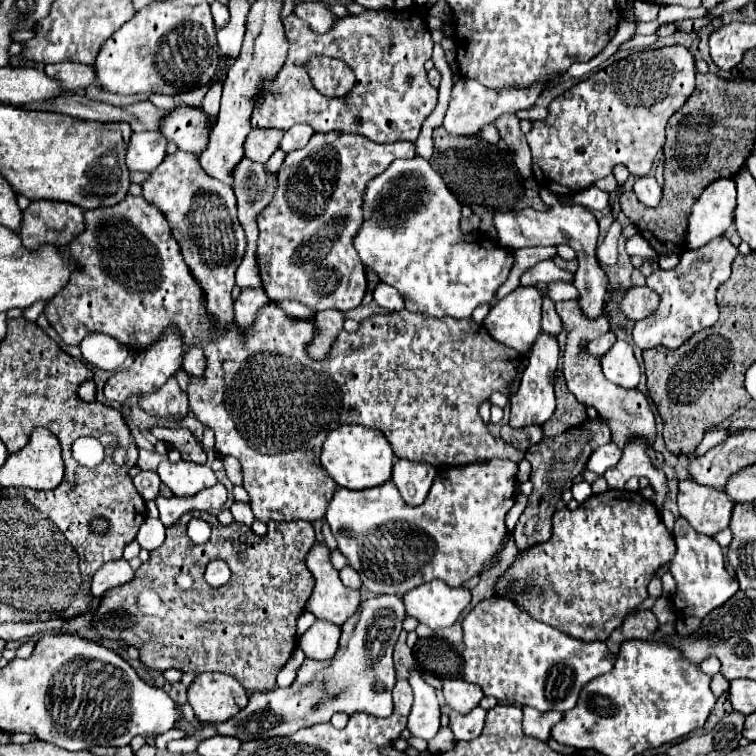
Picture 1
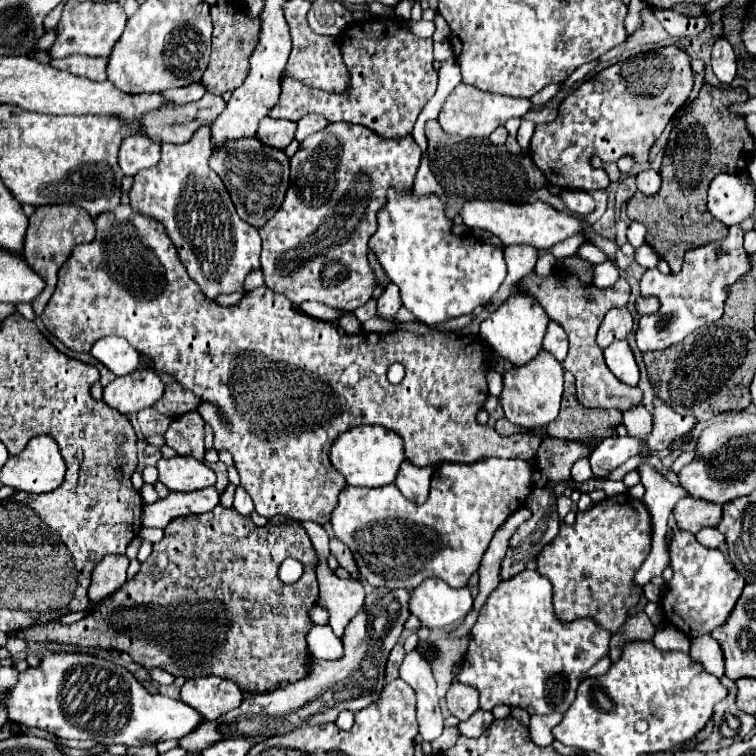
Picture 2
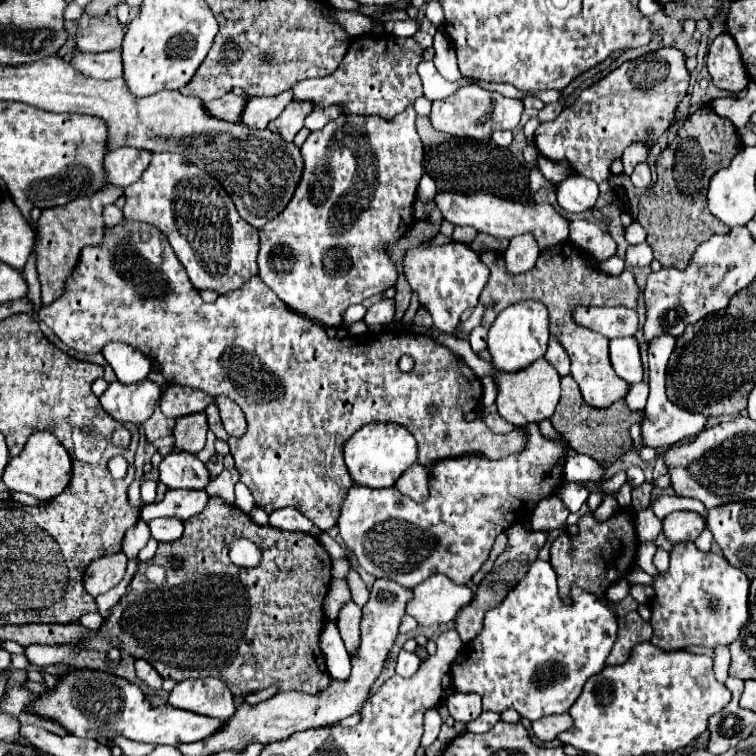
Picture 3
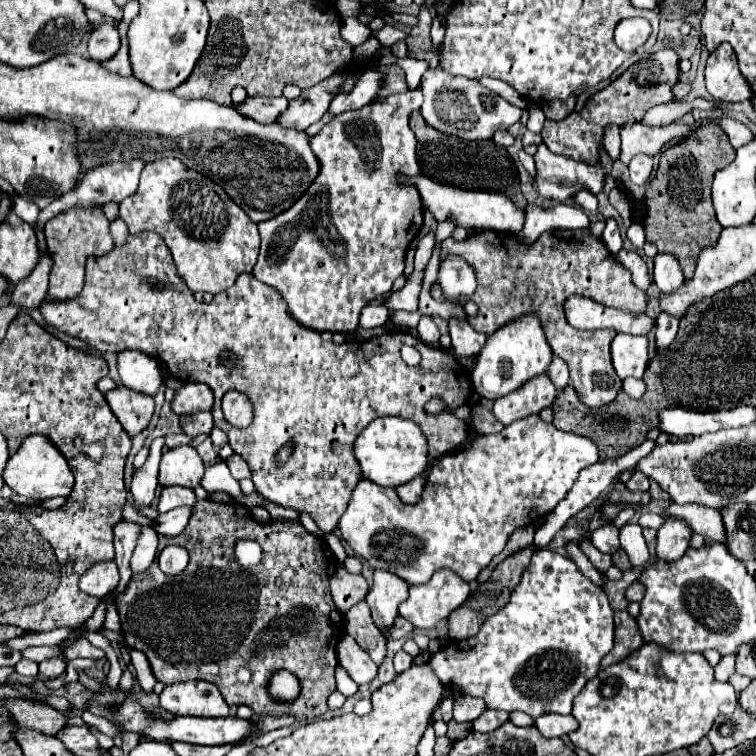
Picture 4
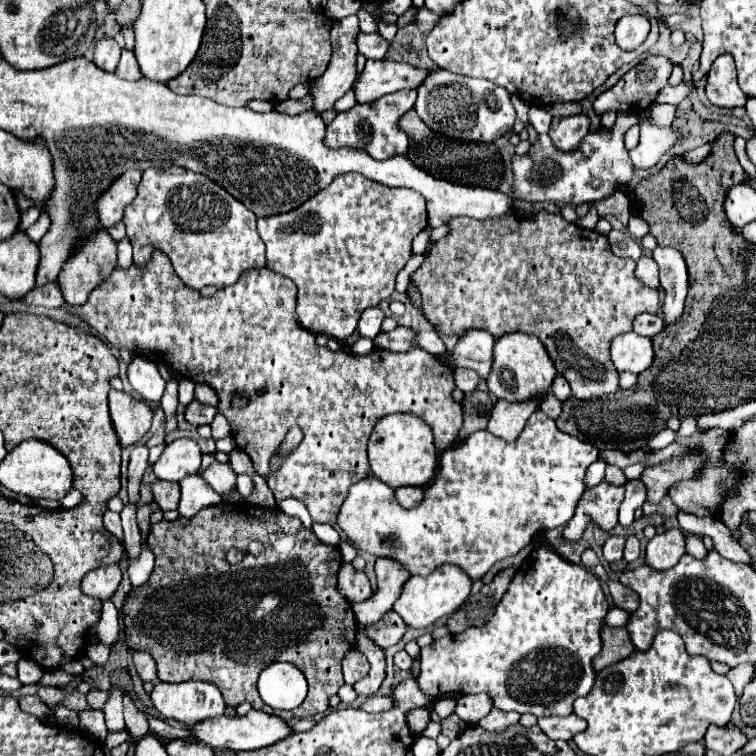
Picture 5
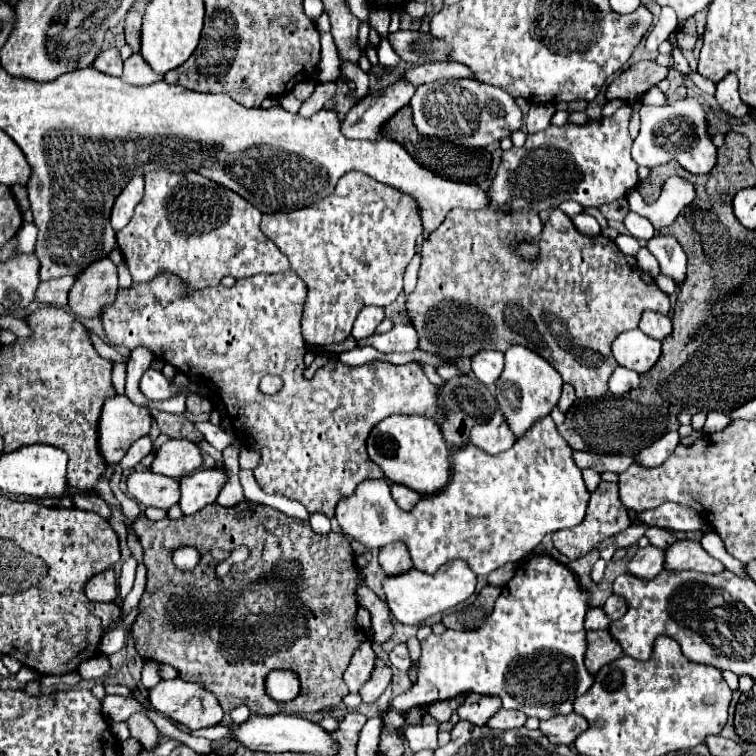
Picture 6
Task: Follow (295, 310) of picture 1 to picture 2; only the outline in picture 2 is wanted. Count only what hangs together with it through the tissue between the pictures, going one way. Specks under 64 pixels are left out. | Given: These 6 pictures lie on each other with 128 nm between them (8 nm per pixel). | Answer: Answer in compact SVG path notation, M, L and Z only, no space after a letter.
M304 302L304 304L300 304L300 312L304 312L306 316L324 320L324 322L336 322L336 318L340 318L344 314L340 310L332 310L328 306L324 306L324 304L318 304L318 302Z

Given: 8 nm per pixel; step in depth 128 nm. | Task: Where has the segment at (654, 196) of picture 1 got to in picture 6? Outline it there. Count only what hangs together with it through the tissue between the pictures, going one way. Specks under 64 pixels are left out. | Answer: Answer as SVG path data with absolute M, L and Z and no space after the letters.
M692 98L678 100L668 106L646 106L638 110L640 114L640 134L632 144L632 158L638 166L656 168L670 160L676 160L692 174L708 174L708 168L716 164L716 148L706 132L706 116L700 104Z

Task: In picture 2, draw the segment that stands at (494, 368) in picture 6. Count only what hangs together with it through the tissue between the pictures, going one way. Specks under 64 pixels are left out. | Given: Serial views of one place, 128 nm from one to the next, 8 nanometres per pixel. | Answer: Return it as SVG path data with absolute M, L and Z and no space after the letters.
M388 188L388 200L378 212L378 230L372 234L368 248L376 254L390 282L400 288L404 308L424 324L438 324L470 314L476 306L486 304L498 292L506 276L504 250L492 244L468 244L466 238L454 236L452 220L446 216L446 204L436 194L418 196L414 190Z

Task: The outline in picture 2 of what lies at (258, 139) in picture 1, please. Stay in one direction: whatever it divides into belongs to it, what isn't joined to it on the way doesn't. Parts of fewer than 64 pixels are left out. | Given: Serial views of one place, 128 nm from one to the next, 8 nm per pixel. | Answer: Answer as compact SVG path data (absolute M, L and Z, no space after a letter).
M264 118L260 120L256 136L260 136L260 140L264 140L264 144L270 144L272 148L286 148L294 138L294 130L296 122Z

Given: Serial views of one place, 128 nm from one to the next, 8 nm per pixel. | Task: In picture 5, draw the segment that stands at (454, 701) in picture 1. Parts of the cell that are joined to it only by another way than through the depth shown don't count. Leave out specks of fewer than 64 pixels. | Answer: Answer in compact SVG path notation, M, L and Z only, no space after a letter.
M488 694L464 695L456 702L456 714L466 724L476 724L492 710L492 700Z

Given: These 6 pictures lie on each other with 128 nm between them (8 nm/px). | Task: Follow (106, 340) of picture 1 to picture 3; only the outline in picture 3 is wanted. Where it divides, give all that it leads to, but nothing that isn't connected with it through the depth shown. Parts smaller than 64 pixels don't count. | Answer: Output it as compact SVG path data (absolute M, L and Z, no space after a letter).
M108 342L102 348L102 356L112 366L116 378L122 384L134 384L134 382L144 380L152 368L150 358L146 358L136 348L124 342Z

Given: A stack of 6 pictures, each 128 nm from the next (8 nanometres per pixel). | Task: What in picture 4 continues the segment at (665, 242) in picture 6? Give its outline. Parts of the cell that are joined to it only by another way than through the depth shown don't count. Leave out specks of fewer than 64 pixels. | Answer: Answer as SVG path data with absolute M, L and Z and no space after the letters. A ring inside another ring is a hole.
M658 254L654 258L654 284L664 292L672 292L680 288L682 282L684 276L676 258L670 254ZM660 314L656 318L656 348L666 350L674 342L676 332L678 332L678 320L666 314Z

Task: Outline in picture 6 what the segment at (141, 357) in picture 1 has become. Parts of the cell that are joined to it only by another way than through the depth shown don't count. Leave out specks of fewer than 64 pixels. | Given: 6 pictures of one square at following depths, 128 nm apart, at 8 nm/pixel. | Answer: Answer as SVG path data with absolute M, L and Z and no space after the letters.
M112 396L104 402L100 416L100 452L108 464L118 464L126 450L150 432L152 416L148 408L136 406L126 396Z

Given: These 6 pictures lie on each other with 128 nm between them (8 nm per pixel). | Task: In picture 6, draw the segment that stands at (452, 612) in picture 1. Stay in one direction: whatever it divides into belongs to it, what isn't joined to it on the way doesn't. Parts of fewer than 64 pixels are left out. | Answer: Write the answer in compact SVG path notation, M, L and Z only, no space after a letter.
M450 560L444 566L440 566L438 572L434 574L424 574L412 568L400 576L390 576L384 580L386 602L390 606L392 616L408 626L416 626L438 612L454 608L456 604L468 600L474 594L474 590L476 590L476 574L468 568L464 560Z

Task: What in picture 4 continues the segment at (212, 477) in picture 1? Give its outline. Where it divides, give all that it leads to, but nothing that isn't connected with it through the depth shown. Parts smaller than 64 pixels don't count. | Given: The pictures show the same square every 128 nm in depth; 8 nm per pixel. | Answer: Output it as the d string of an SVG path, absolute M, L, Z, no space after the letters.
M178 446L162 454L158 482L162 486L200 486L204 476L204 462L192 446Z

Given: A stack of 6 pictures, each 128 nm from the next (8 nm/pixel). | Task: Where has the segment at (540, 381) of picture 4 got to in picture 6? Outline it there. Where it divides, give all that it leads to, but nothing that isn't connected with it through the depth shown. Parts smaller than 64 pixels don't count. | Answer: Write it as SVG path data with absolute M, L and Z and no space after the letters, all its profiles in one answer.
M498 408L492 420L472 428L470 442L486 450L488 454L498 454L512 448L512 444L516 442L516 436L512 436L512 430L508 428L508 424L504 424L504 416L500 416L500 408Z

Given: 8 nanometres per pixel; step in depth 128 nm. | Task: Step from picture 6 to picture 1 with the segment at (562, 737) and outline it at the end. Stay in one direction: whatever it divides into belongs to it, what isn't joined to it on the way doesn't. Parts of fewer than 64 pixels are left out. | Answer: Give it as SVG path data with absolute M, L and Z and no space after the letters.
M522 708L524 710L524 734L534 736L538 740L546 740L550 736L550 730L556 722L562 720L560 712L536 712L534 708Z

